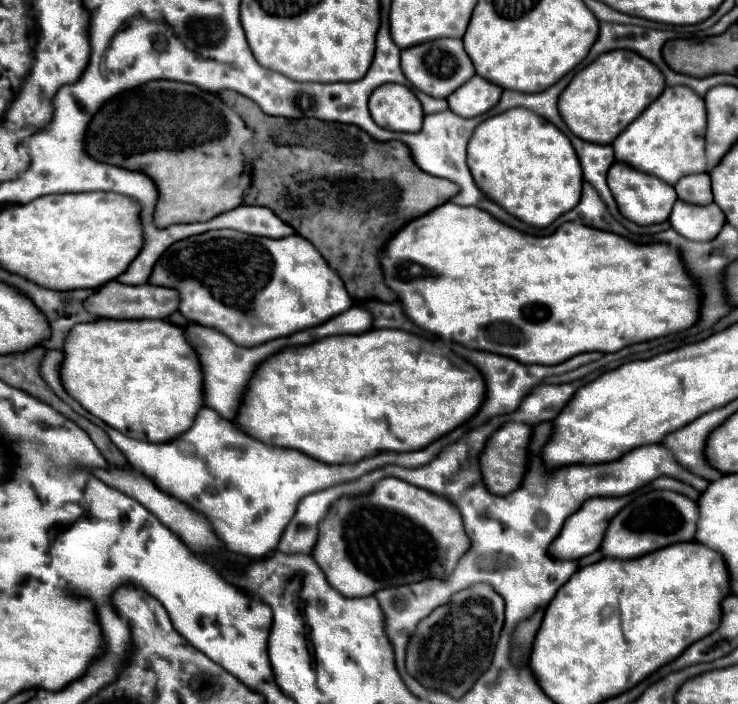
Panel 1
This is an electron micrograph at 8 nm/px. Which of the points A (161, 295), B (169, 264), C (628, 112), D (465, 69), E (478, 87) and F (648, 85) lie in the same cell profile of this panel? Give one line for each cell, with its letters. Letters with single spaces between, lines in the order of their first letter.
A
B
C F
D
E

